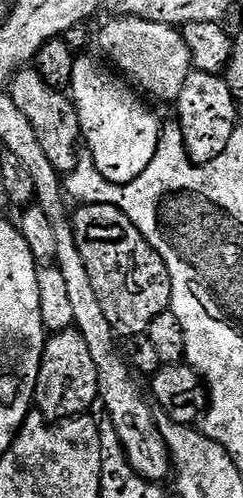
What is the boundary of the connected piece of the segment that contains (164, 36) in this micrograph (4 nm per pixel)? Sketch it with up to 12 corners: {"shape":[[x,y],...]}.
{"shape":[[123,16],[102,49],[144,94],[176,102],[193,58],[176,27]]}

